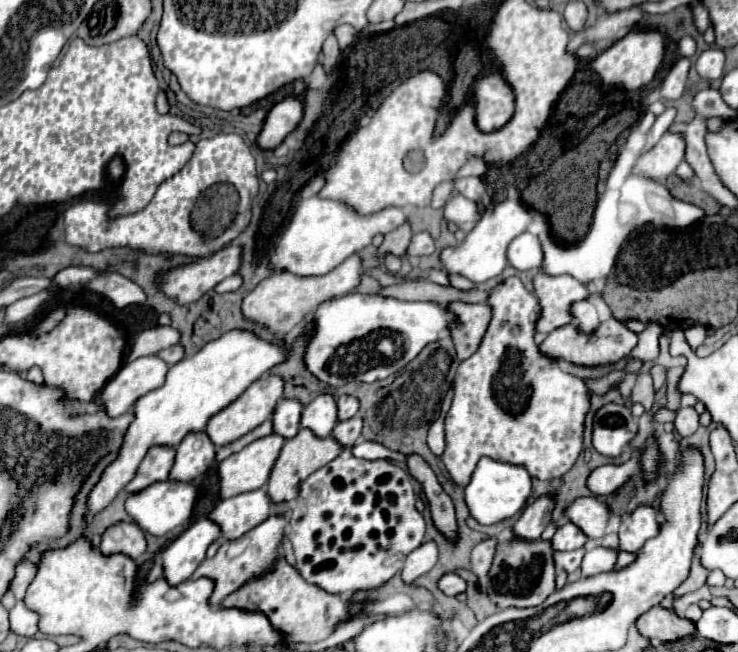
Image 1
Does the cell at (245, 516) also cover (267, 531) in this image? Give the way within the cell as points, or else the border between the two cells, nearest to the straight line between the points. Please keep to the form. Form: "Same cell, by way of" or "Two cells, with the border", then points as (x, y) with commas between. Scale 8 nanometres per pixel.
Two cells, with the border (221, 540), (240, 540), (246, 532), (265, 522), (274, 513)

